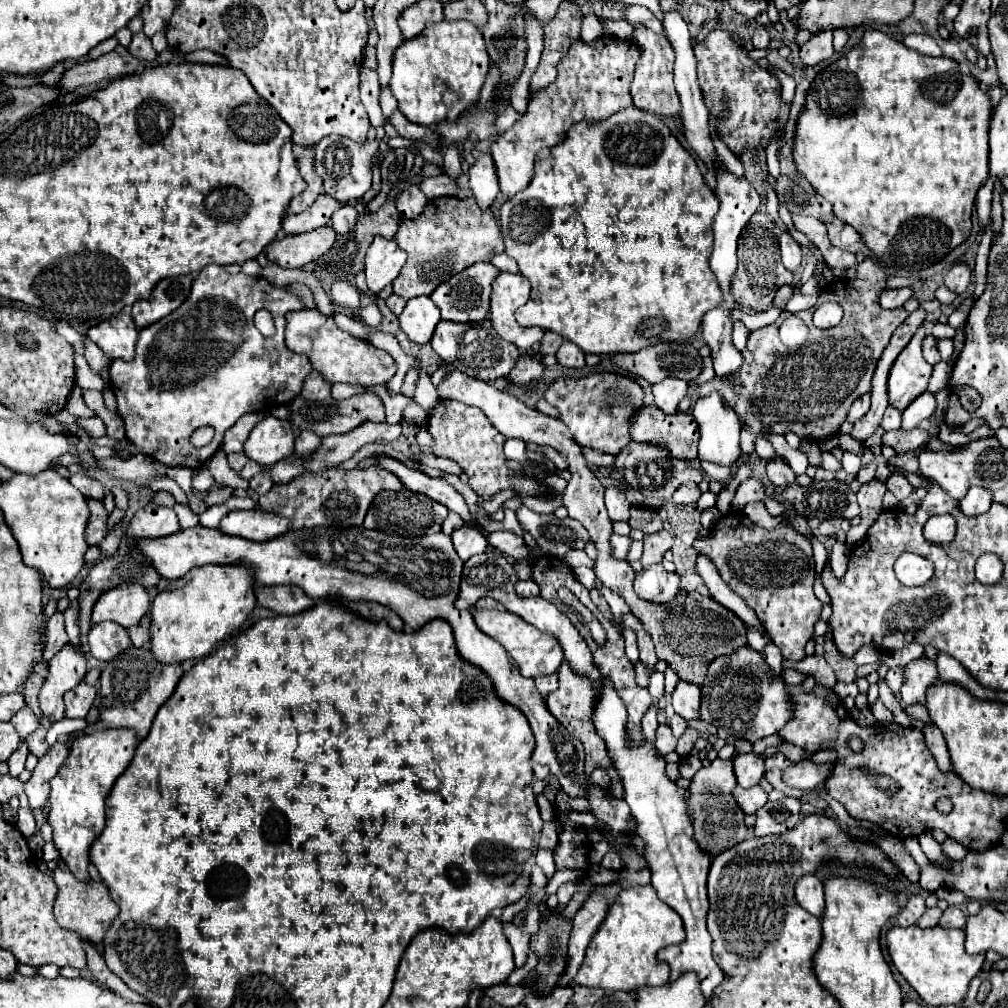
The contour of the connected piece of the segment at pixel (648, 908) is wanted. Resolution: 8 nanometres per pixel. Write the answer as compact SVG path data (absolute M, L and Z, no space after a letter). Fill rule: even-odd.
M652 886L626 888L618 894L614 906L606 914L598 934L586 948L586 958L578 968L578 974L570 986L588 986L602 990L624 990L634 992L642 986L662 986L668 982L668 970L658 962L656 954L660 948L680 944L686 938L682 918L678 912L666 906Z

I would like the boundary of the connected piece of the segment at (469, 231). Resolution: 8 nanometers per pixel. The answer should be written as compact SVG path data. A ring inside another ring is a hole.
M442 196L426 204L424 212L412 220L402 220L396 234L396 244L408 252L408 262L400 276L392 282L392 292L410 300L414 296L432 294L434 288L464 268L486 262L504 252L500 226L492 210L480 210L474 198Z

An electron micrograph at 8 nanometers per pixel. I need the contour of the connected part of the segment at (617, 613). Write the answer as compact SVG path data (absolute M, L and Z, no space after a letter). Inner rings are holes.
M596 580L595 587L599 590L602 596L606 598L606 602L610 604L612 614L614 614L614 618L616 618L616 624L620 624L620 626L622 626L622 616L630 612L630 608L626 606L626 602L624 602L618 594L612 594L612 592L610 592L608 588L604 587L599 580Z

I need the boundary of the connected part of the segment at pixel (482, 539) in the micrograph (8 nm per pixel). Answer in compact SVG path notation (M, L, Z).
M466 524L458 530L454 530L452 542L454 542L454 548L456 548L458 556L464 562L474 554L482 554L488 546L488 540L478 526L466 526Z

